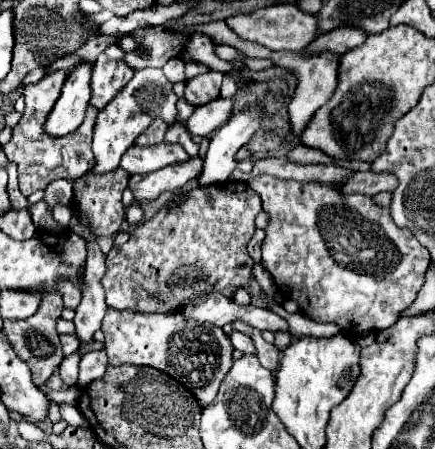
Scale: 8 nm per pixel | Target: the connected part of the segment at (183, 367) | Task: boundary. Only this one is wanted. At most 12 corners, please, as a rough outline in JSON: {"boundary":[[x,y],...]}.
{"boundary":[[108,309],[110,365],[148,365],[210,405],[230,337],[182,315]]}

